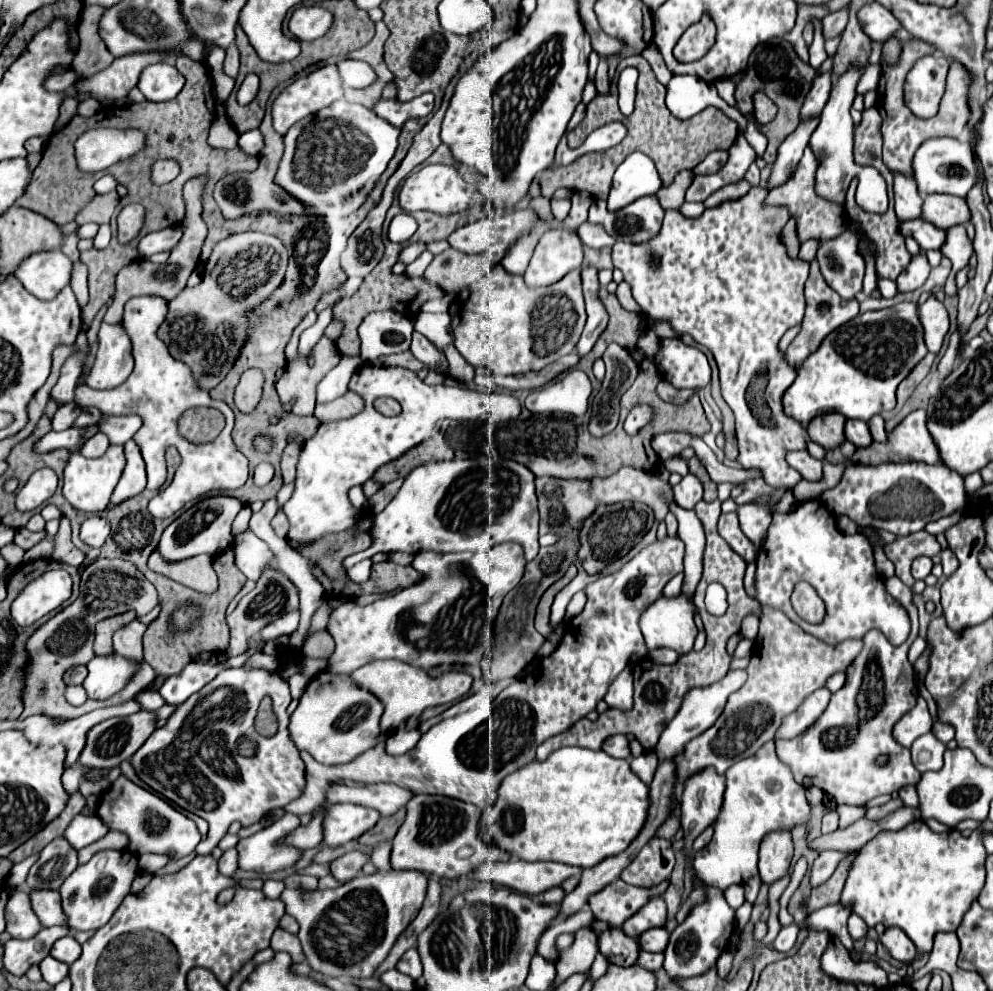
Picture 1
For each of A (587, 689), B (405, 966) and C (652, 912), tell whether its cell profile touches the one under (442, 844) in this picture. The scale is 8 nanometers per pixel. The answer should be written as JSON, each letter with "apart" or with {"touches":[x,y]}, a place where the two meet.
{"A":{"touches":[449,796]},"B":"apart","C":"apart"}

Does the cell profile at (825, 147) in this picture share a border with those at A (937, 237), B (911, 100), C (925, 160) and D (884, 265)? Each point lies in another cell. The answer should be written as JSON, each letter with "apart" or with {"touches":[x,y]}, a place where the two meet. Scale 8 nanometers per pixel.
{"A":"apart","B":"apart","C":"apart","D":{"touches":[845,195]}}

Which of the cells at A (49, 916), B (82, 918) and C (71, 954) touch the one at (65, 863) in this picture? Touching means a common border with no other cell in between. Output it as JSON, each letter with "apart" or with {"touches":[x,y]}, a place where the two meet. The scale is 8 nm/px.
{"A":{"touches":[43,888]},"B":{"touches":[68,876]},"C":"apart"}

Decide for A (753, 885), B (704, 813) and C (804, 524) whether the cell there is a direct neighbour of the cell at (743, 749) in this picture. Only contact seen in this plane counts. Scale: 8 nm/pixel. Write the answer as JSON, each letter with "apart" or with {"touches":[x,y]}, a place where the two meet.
{"A":"apart","B":{"touches":[698,771]},"C":{"touches":[805,630]}}

